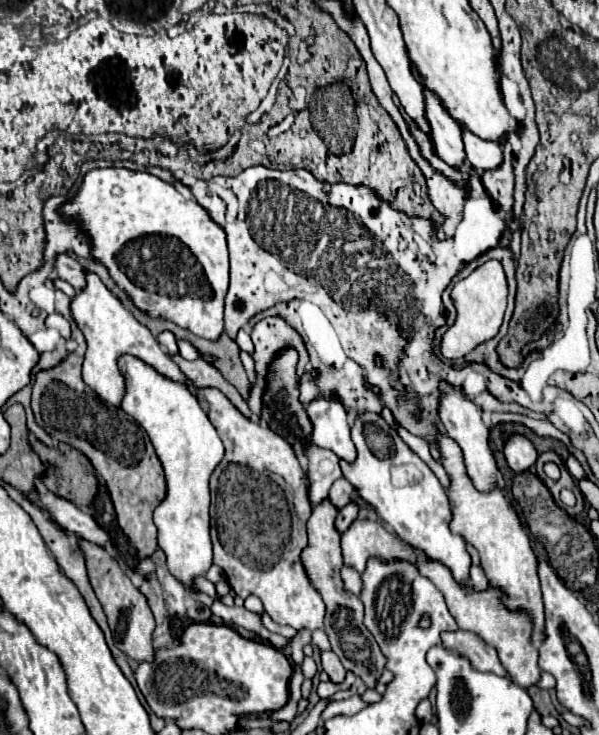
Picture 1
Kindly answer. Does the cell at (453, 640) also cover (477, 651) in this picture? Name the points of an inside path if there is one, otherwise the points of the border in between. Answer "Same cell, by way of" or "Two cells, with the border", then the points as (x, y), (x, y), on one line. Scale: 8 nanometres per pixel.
Same cell, by way of (466, 643)

